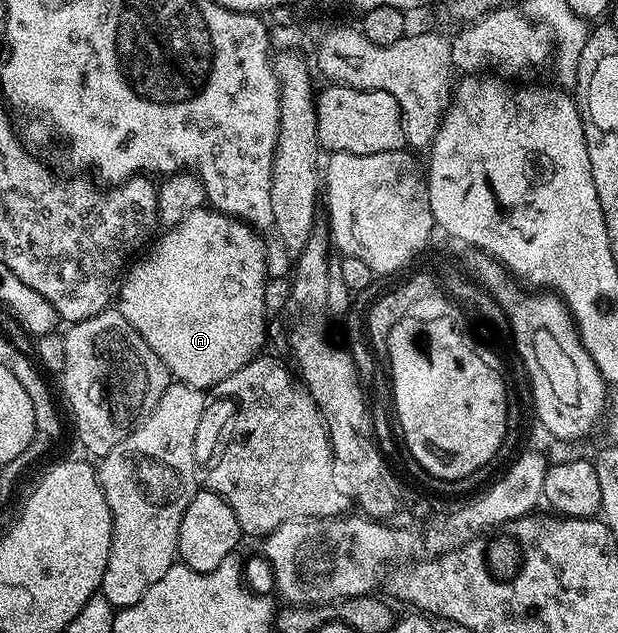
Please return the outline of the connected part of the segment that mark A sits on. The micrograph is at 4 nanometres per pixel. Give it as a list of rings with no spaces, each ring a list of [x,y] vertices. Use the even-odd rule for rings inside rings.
[[[207,206],[192,211],[178,226],[163,233],[149,255],[141,254],[127,268],[118,288],[118,310],[138,329],[146,345],[158,353],[173,380],[201,389],[219,388],[226,377],[261,354],[266,318],[264,284],[270,276],[264,243],[248,224]]]

